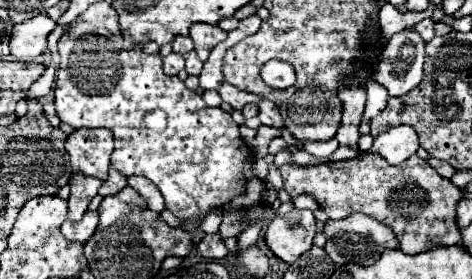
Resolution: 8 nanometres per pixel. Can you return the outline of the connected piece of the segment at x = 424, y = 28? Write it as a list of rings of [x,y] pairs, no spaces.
[[[424,18],[422,22],[418,22],[414,26],[414,30],[422,36],[424,42],[430,42],[434,38],[434,22],[432,22],[432,18]]]

